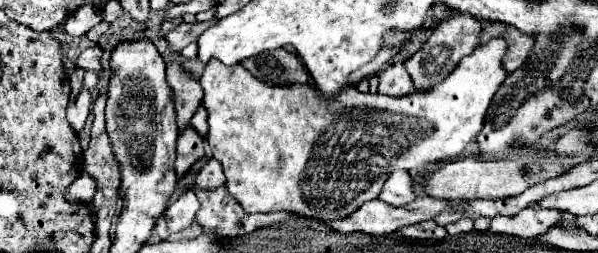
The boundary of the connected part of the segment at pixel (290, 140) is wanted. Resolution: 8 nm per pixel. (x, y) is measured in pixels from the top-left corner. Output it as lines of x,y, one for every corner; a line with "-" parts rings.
492,38
476,46
470,56
464,56
440,84
424,92
416,90
404,98
364,94
356,86
346,86
340,96
322,98
310,84
260,84
242,64
224,66
220,60
212,58
212,62
204,66
200,78
204,90
202,104
208,110
210,126
206,138
214,158
224,166
228,192
246,212
286,210
310,218
344,218
364,202
378,198
394,168
424,168
426,164
462,154
466,144
480,134
484,114
496,90
508,78
502,64
506,52
508,44
504,44
504,38

